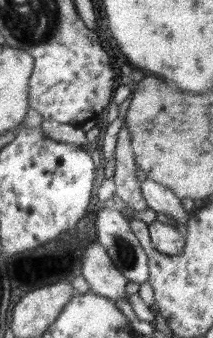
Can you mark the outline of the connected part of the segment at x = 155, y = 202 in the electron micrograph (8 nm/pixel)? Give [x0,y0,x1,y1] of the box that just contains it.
[141,178,189,230]

